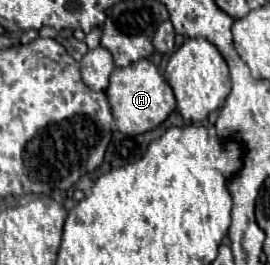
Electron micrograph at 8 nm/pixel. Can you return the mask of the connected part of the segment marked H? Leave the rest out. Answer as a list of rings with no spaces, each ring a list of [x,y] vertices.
[[[140,59],[128,67],[116,67],[110,75],[106,97],[114,115],[114,123],[124,135],[138,135],[154,129],[176,109],[176,99],[170,85],[159,68],[148,59]]]

